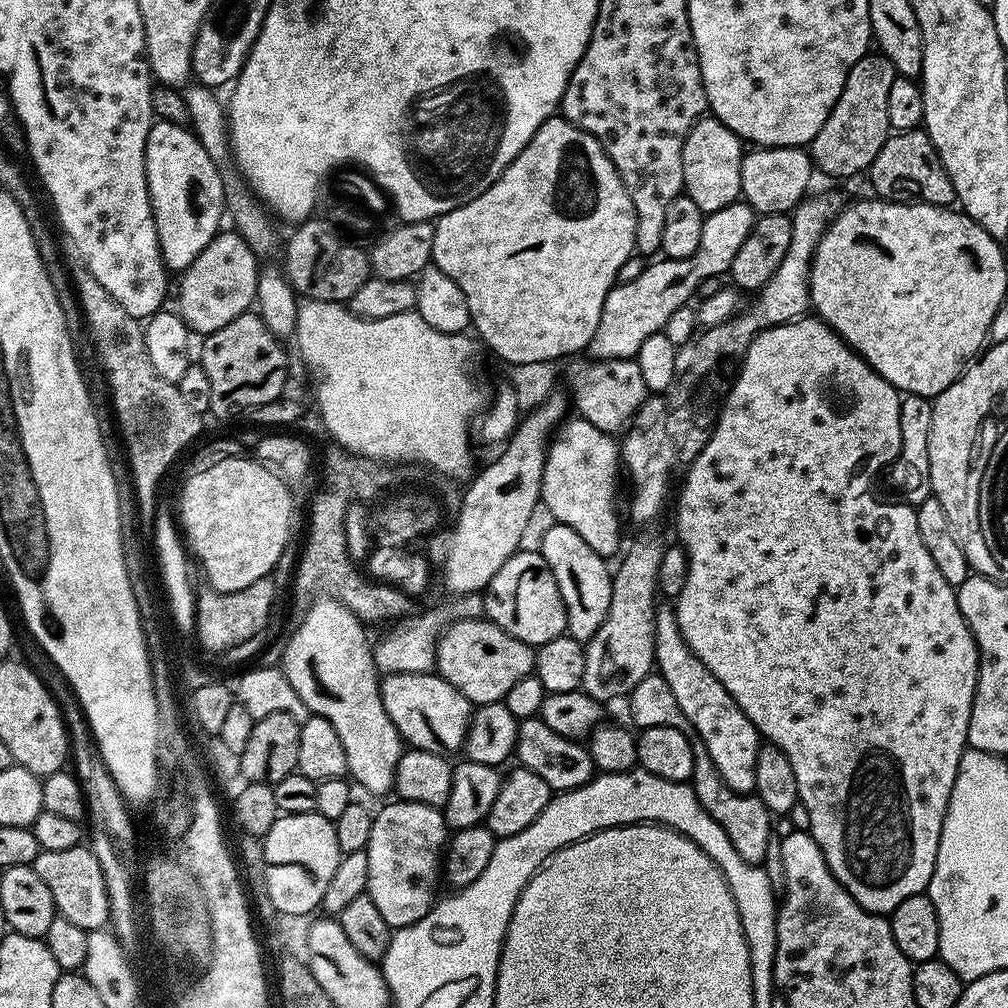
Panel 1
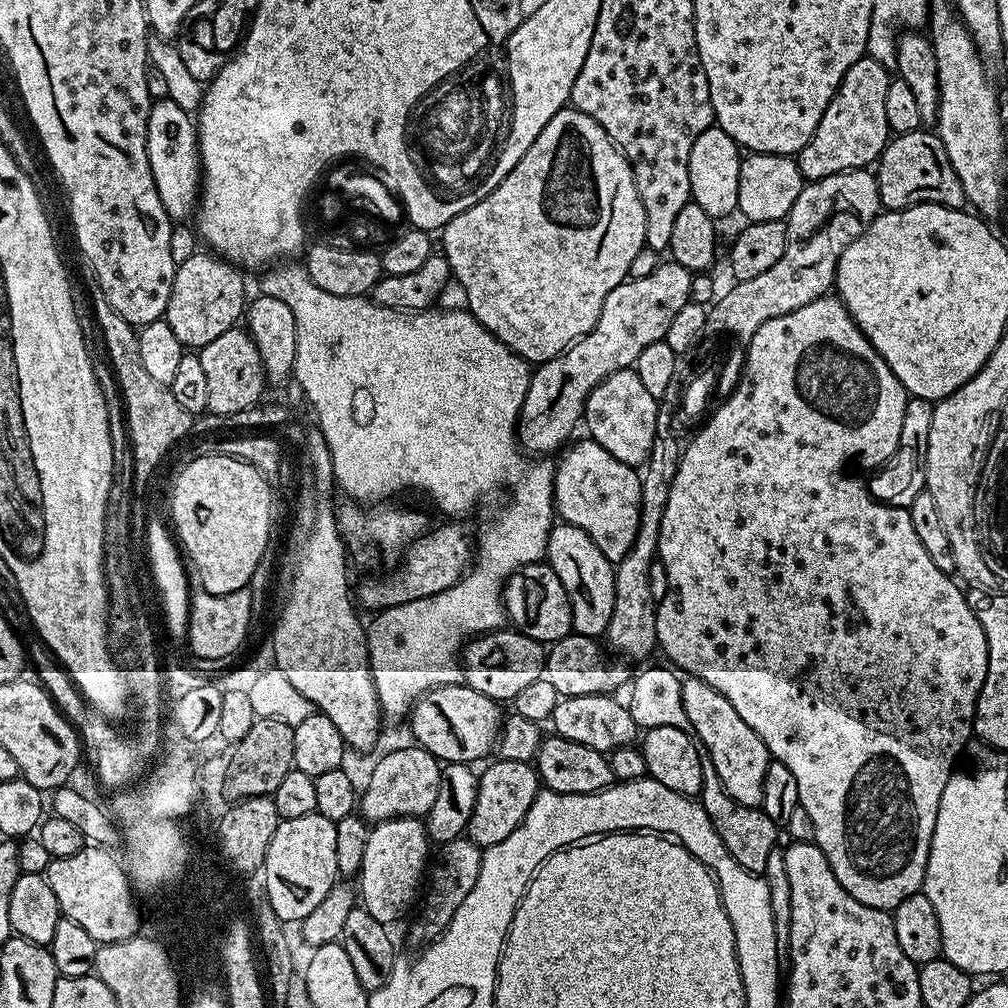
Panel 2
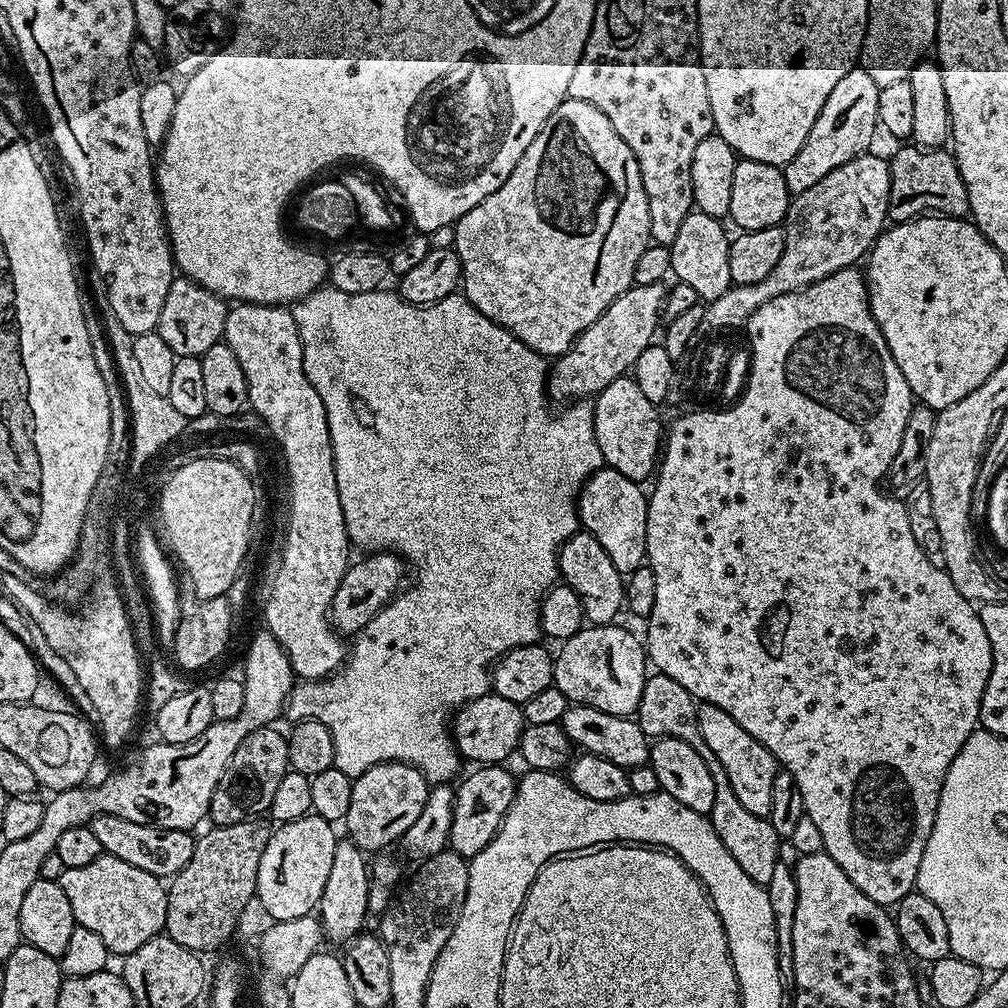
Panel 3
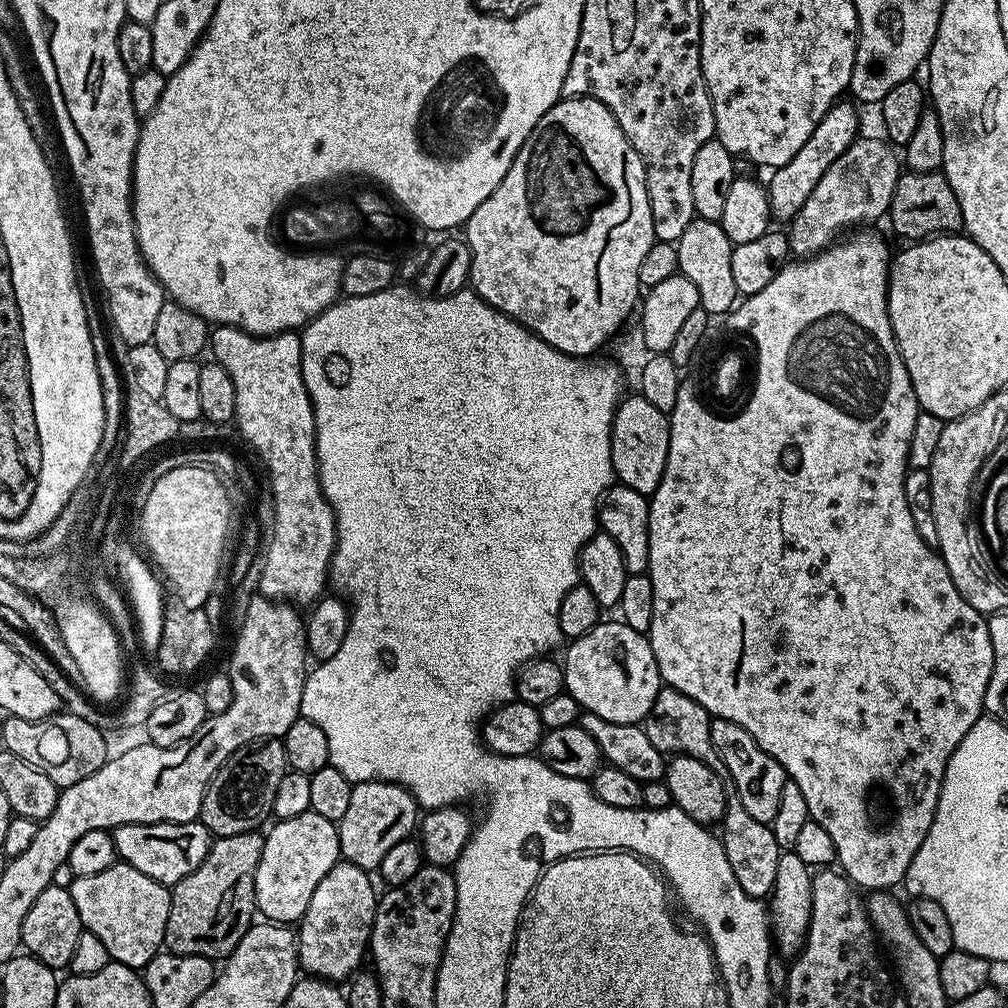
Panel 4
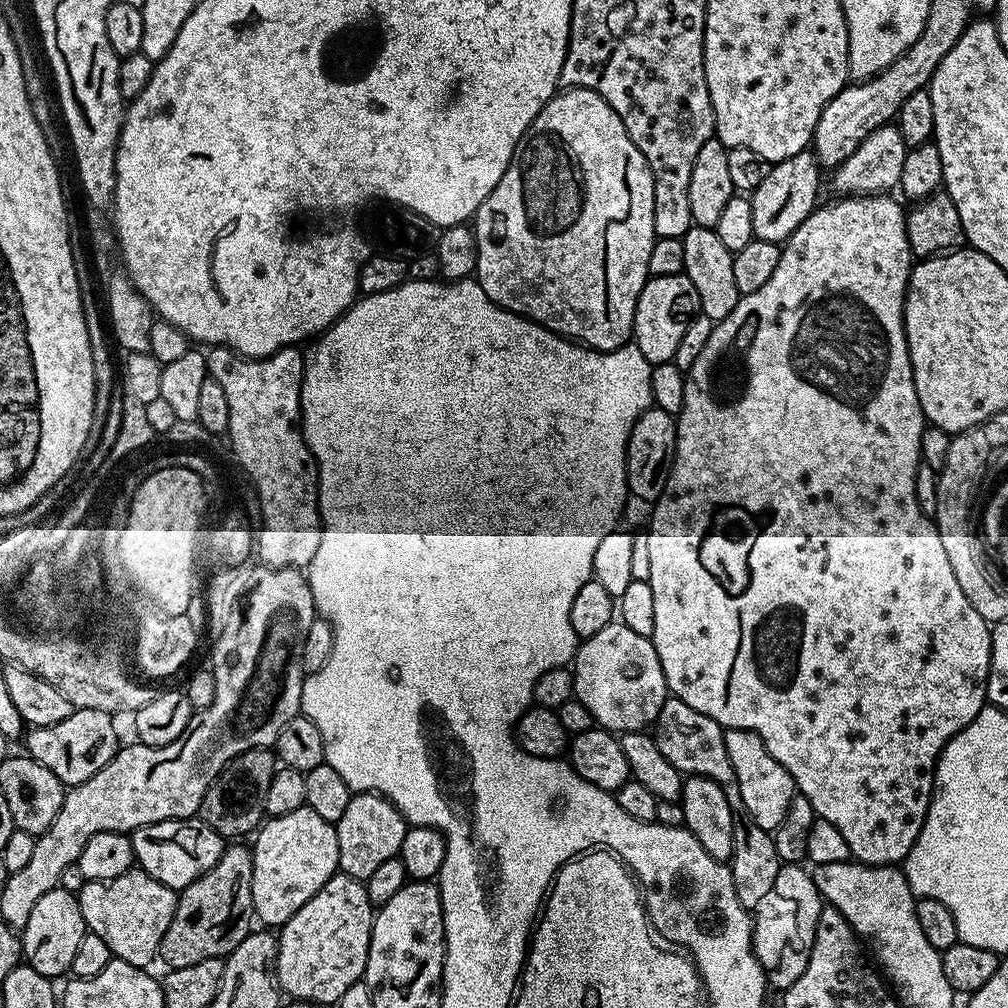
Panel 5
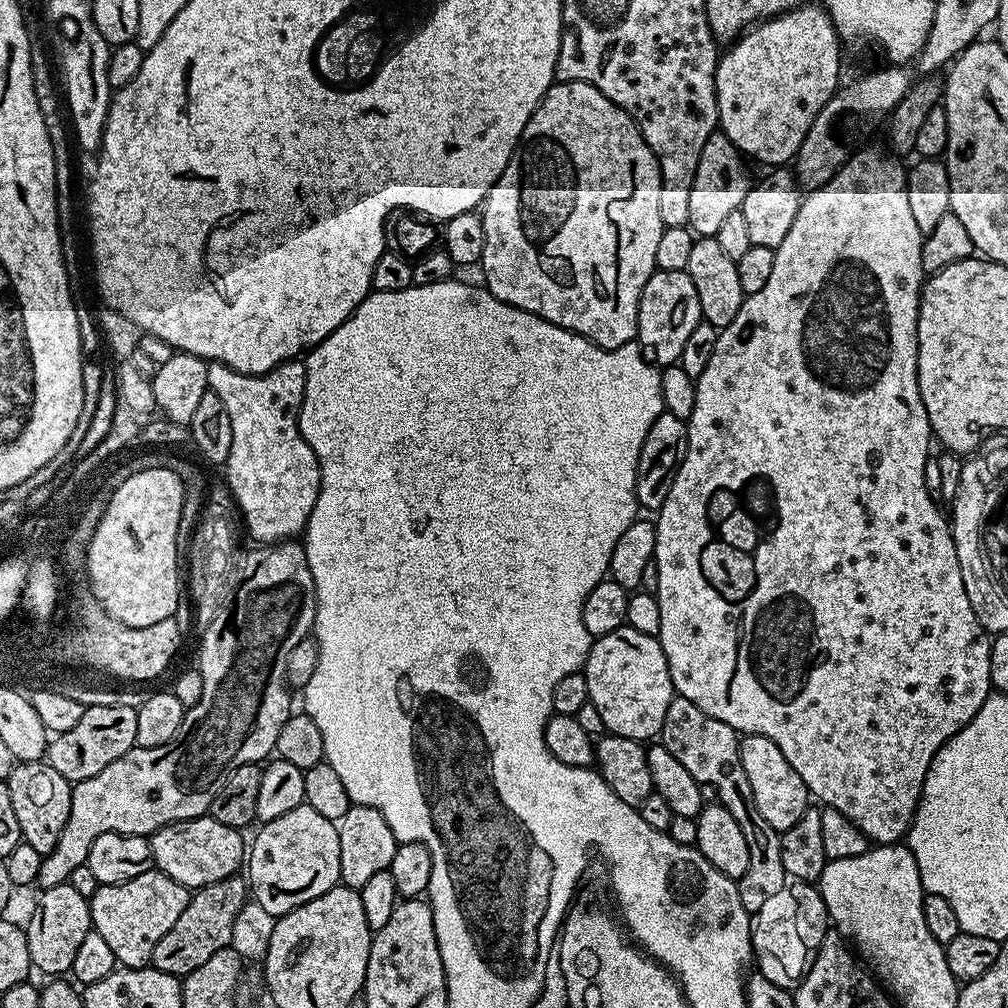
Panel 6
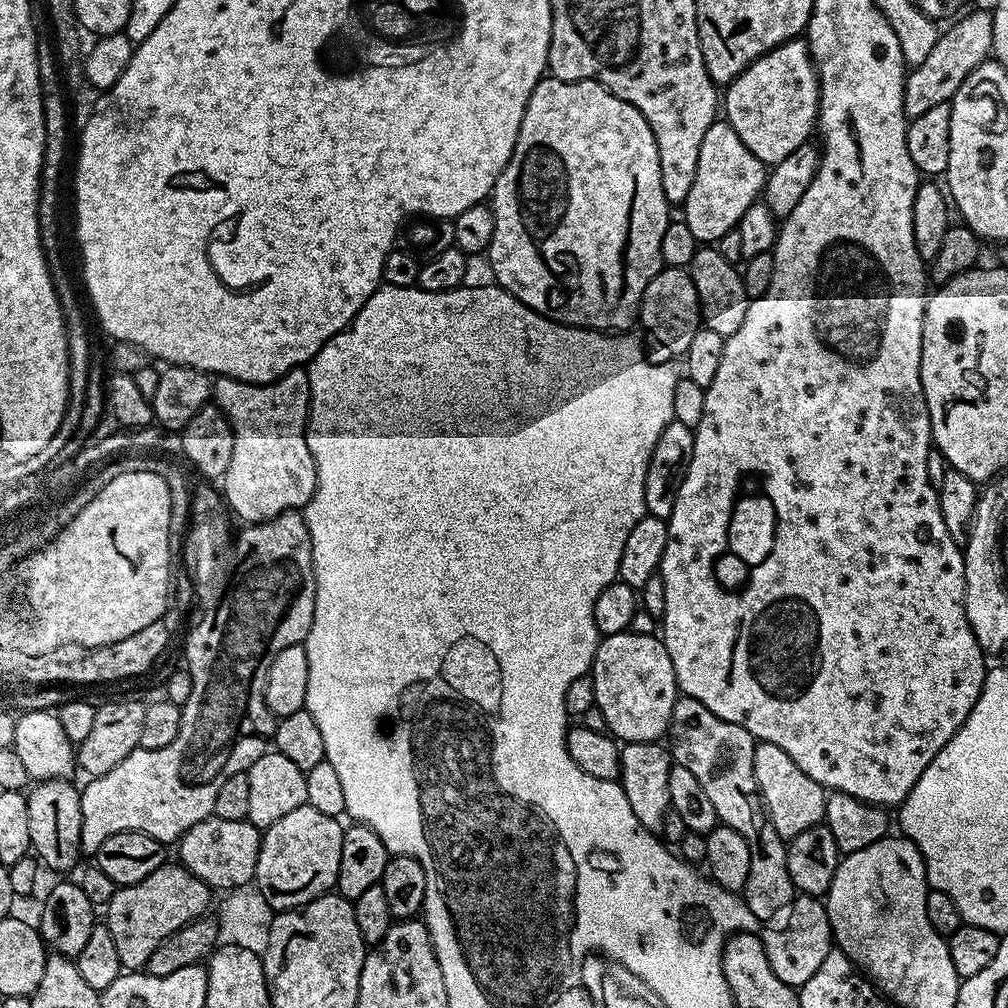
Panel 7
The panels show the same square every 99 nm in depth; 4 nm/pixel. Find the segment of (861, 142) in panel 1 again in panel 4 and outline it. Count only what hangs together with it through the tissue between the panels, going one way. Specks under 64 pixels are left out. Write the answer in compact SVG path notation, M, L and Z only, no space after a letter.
M837 102L832 105L830 111L822 118L822 122L818 122L814 134L806 138L806 146L802 146L802 150L798 150L795 158L775 173L776 181L770 184L770 199L772 214L777 221L784 220L787 216L788 219L795 217L806 202L808 195L811 194L812 187L822 178L826 161L834 161L839 158L858 139L859 132L856 131L860 128L860 116L856 113L857 105L844 103Z

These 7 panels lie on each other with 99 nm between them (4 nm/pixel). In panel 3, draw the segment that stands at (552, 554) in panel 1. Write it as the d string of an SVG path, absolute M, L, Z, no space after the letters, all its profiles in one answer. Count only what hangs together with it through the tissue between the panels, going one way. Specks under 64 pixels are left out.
M578 530L558 550L558 572L563 583L570 585L574 594L582 602L584 619L589 625L611 624L617 619L620 608L626 604L626 580L614 563L610 560L606 550L594 538L583 530Z

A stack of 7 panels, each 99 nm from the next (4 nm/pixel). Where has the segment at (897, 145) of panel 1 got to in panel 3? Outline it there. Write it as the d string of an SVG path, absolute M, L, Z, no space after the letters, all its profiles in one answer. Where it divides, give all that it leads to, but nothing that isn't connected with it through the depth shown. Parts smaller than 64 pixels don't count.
M900 146L890 156L890 194L888 195L888 220L903 222L918 216L935 214L964 218L969 215L968 195L956 158L944 148L917 148Z

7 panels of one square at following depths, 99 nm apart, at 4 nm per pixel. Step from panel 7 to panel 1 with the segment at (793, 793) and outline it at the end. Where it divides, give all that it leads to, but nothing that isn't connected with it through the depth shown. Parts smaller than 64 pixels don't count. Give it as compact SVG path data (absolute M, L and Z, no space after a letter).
M657 607L656 610L656 654L655 671L670 686L674 693L674 702L682 706L682 714L694 726L696 733L706 742L706 750L718 770L718 774L735 792L755 793L756 783L754 782L754 770L758 762L758 754L762 737L755 726L746 718L746 714L734 702L734 698L706 670L704 663L695 656L686 646L682 634L676 625L676 614L671 607Z

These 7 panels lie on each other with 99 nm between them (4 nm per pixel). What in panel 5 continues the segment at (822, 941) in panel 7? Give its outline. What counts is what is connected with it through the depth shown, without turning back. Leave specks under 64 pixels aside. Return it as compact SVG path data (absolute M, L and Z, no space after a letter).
M781 863L778 875L774 878L774 889L762 898L755 909L753 952L764 968L765 981L780 992L792 986L806 970L810 950L817 936L819 915L824 907L824 899L811 873L803 868L800 864Z

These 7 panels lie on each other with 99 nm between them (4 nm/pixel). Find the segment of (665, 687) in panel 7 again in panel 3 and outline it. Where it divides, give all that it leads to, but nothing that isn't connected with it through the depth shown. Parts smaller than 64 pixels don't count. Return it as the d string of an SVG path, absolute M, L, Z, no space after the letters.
M619 623L598 624L585 626L578 634L574 634L569 640L559 645L552 665L552 679L554 686L566 694L566 698L572 704L585 704L594 706L594 710L602 710L606 714L615 716L632 716L642 702L642 686L648 681L650 664L646 659L646 648L632 632L619 628Z

